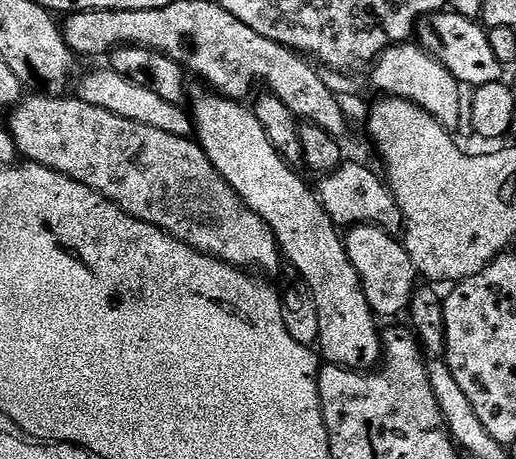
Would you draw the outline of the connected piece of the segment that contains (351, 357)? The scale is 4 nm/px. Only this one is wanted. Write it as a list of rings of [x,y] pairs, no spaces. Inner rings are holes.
[[[221,95],[209,96],[200,98],[194,109],[192,108],[196,140],[216,167],[218,174],[238,193],[241,201],[256,215],[260,215],[264,223],[268,223],[288,265],[290,261],[291,267],[302,276],[303,283],[310,288],[310,297],[314,300],[314,313],[318,316],[317,348],[321,356],[331,365],[342,365],[346,369],[359,371],[373,370],[384,353],[380,328],[378,329],[377,325],[379,322],[376,320],[376,314],[368,307],[362,277],[348,259],[346,243],[339,226],[334,224],[334,220],[318,202],[317,192],[311,186],[310,189],[306,186],[305,179],[298,174],[299,170],[289,165],[278,154],[276,147],[272,147],[268,135],[264,135],[264,127],[260,127],[260,119],[256,119],[253,108],[246,106],[245,109],[242,106],[245,104],[238,99]]]

